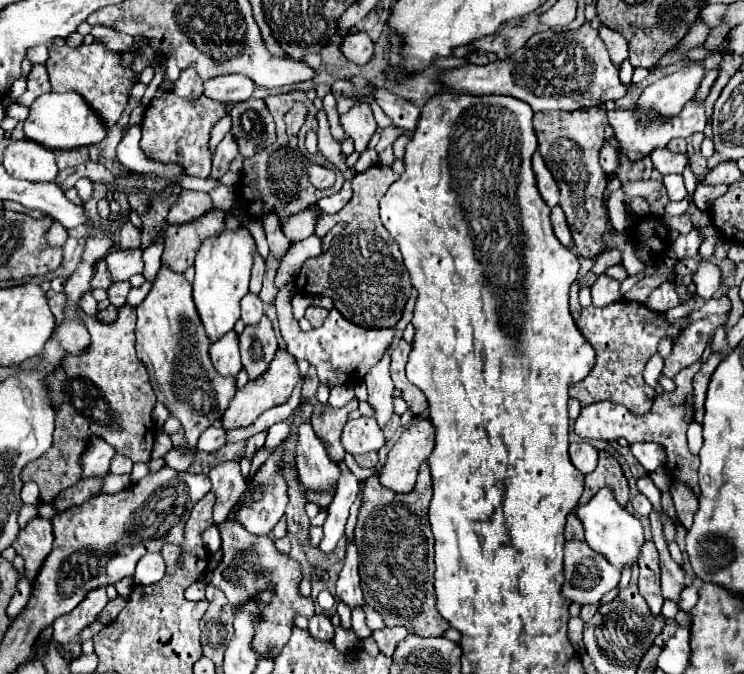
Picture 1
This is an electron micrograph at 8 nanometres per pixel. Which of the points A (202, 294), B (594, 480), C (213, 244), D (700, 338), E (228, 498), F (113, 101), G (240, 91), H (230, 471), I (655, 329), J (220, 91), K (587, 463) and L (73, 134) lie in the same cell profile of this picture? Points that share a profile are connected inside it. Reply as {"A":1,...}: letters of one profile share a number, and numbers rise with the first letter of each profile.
{"A":1,"B":2,"C":1,"D":3,"E":4,"F":5,"G":6,"H":4,"I":7,"J":6,"K":8,"L":9}

